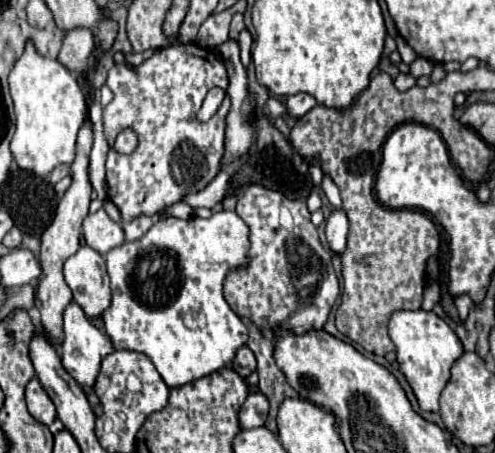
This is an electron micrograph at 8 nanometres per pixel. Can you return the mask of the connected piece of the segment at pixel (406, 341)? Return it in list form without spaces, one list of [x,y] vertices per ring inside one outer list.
[[[398,310],[388,324],[390,340],[396,346],[400,372],[412,386],[422,410],[438,410],[438,398],[450,380],[450,366],[462,356],[464,346],[456,332],[432,310]]]

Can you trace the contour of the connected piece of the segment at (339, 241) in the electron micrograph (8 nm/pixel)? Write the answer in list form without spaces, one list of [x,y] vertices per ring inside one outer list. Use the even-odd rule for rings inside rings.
[[[334,208],[330,218],[326,220],[326,238],[330,250],[342,254],[342,250],[346,248],[346,234],[348,234],[348,216],[342,208]]]

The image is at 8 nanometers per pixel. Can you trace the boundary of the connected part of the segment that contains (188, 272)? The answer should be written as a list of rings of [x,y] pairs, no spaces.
[[[230,210],[216,212],[208,220],[200,216],[186,220],[160,218],[140,240],[124,242],[122,246],[110,250],[104,258],[112,282],[112,304],[102,314],[102,320],[112,346],[116,350],[146,354],[170,388],[184,386],[212,374],[214,370],[230,366],[236,350],[248,340],[248,328],[228,306],[222,294],[222,284],[232,270],[246,268],[250,264],[248,252],[250,230],[242,218]]]

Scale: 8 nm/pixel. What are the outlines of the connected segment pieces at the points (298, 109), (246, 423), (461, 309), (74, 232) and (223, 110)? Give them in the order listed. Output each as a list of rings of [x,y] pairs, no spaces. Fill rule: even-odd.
[[[306,92],[292,94],[292,96],[288,96],[288,100],[286,100],[288,114],[290,114],[290,116],[298,116],[298,118],[304,116],[308,110],[312,110],[316,104],[318,104],[318,102],[316,102],[310,94],[306,94]]]
[[[252,392],[240,410],[242,428],[264,426],[266,416],[268,416],[268,398],[262,392]]]
[[[466,294],[460,295],[455,298],[455,305],[458,310],[458,314],[460,316],[460,323],[465,324],[466,318],[468,316],[468,312],[472,307],[472,300]]]
[[[86,118],[82,128],[80,128],[80,132],[78,132],[76,160],[70,166],[72,184],[64,192],[62,200],[58,202],[58,208],[56,208],[52,224],[42,232],[42,250],[40,250],[42,278],[38,278],[38,284],[36,284],[36,308],[42,314],[42,330],[50,334],[52,342],[62,342],[62,312],[72,302],[72,292],[70,292],[68,284],[64,282],[62,266],[80,248],[80,226],[82,226],[82,220],[88,214],[90,192],[92,192],[92,184],[90,184],[90,176],[88,176],[92,144],[94,144],[94,128],[92,128],[90,118]]]
[[[198,44],[160,48],[152,58],[144,60],[138,66],[138,72],[130,70],[124,64],[116,64],[108,72],[106,86],[114,92],[114,100],[104,108],[104,130],[106,130],[106,142],[110,146],[106,158],[106,184],[108,184],[108,198],[118,206],[122,222],[130,222],[140,214],[144,216],[164,214],[172,204],[184,200],[184,196],[204,190],[222,170],[220,162],[226,148],[224,132],[226,132],[226,116],[230,110],[230,96],[224,98],[222,106],[208,122],[200,124],[196,120],[196,112],[200,110],[206,92],[216,86],[222,90],[228,88],[226,68],[210,50],[200,48]],[[122,128],[134,128],[138,134],[138,148],[128,156],[118,154],[112,148]]]

